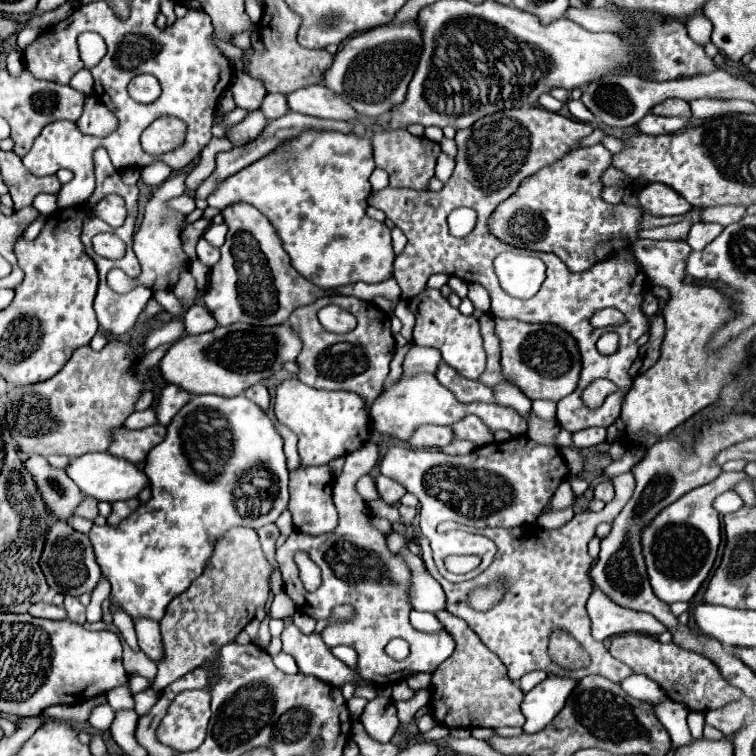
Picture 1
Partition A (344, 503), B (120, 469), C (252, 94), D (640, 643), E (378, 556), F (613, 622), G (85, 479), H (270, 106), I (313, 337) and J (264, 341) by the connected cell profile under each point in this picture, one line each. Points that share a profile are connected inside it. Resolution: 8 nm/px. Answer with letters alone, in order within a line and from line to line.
A E
B G
C
D
F
H
I
J

